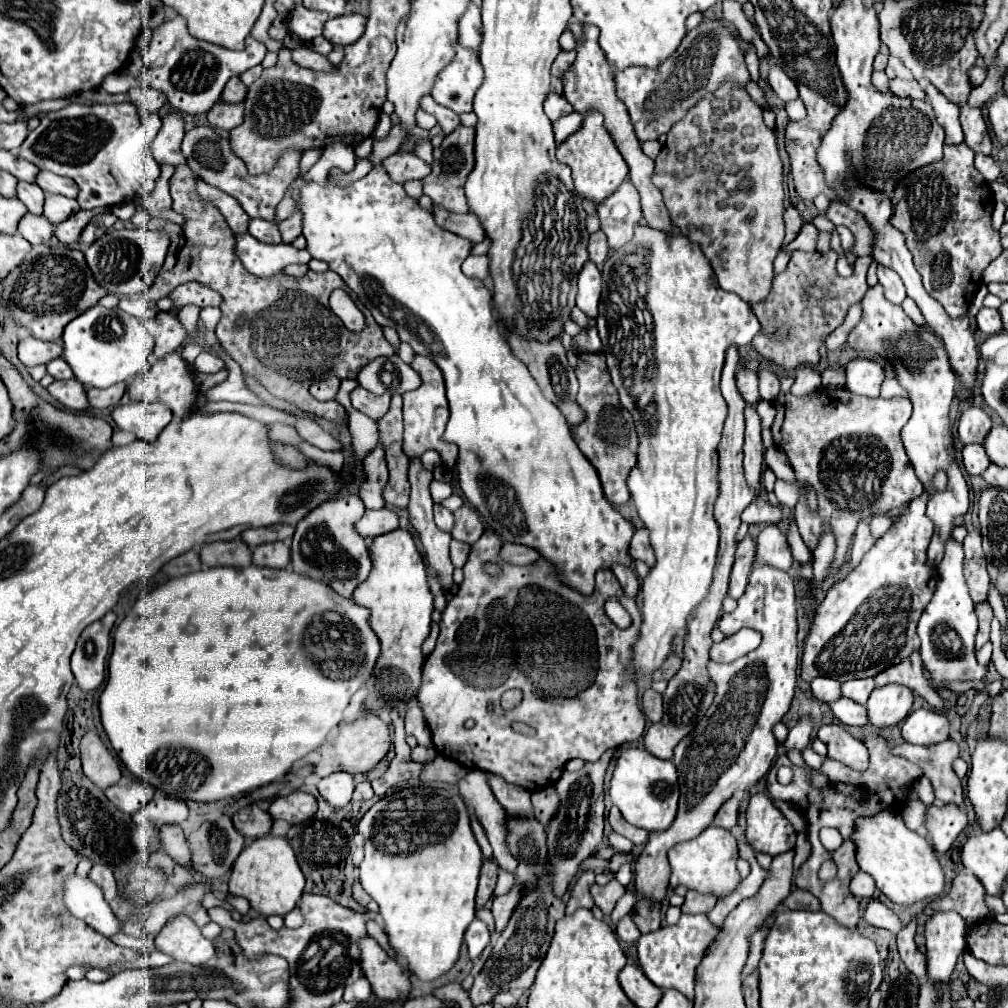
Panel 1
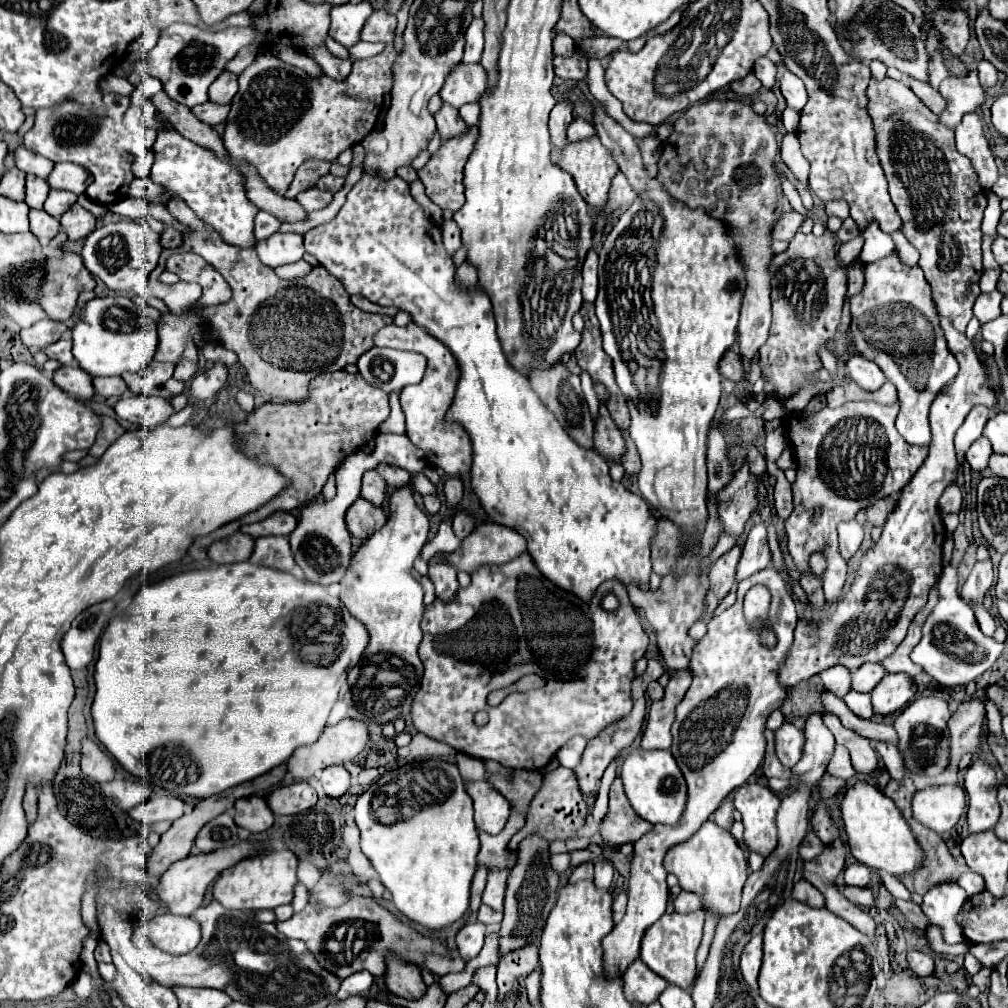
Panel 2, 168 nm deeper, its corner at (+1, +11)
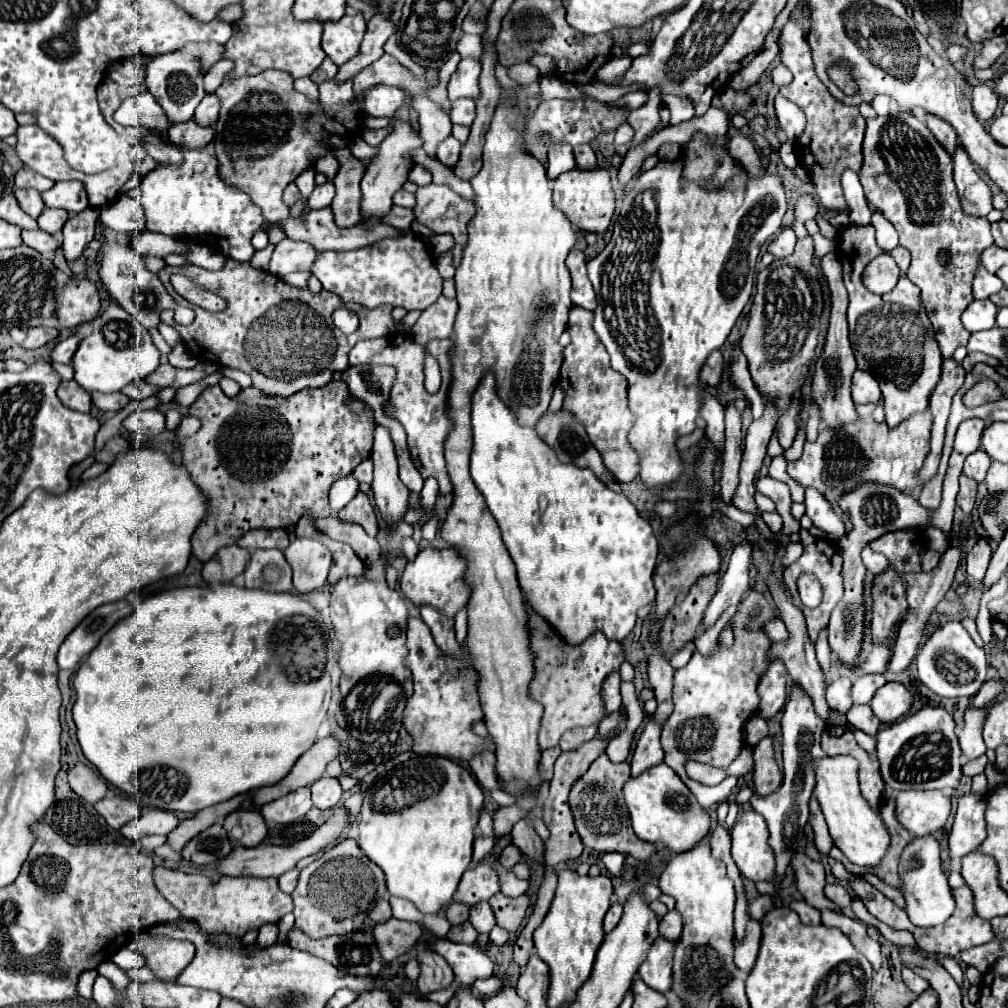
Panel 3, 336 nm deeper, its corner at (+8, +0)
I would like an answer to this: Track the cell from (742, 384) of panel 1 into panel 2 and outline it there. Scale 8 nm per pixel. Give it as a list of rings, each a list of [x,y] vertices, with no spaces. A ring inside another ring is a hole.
[[[727,350],[719,362],[719,372],[721,372],[721,376],[725,376],[733,382],[741,382],[743,374],[745,374],[743,364],[741,364],[741,356],[735,354],[733,350]]]

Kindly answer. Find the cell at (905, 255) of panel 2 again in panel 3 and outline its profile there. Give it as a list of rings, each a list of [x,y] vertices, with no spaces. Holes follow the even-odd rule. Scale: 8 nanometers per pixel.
[[[874,209],[874,213],[872,213],[872,225],[876,229],[876,243],[884,251],[892,251],[896,247],[896,243],[898,243],[898,233],[890,225],[890,221],[884,219],[884,215],[878,209]]]

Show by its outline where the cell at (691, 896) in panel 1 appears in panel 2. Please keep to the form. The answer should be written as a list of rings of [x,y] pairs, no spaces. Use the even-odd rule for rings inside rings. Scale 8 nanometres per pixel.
[[[681,892],[677,898],[675,898],[675,912],[679,914],[687,914],[687,912],[695,912],[703,908],[703,902],[699,900],[699,896],[695,896],[693,892]]]

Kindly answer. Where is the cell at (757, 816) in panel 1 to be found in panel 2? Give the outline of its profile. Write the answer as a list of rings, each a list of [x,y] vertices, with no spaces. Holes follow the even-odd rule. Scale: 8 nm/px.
[[[743,784],[733,794],[735,808],[743,816],[745,842],[751,852],[769,856],[777,848],[777,808],[779,794],[769,786]]]

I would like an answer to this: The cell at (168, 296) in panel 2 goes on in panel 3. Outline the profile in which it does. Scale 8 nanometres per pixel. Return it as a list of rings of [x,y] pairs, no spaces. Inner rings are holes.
[[[228,259],[220,271],[206,271],[196,265],[166,267],[158,273],[168,293],[176,303],[194,309],[196,317],[190,325],[178,325],[174,311],[160,315],[162,323],[174,327],[192,357],[200,361],[212,361],[222,367],[234,367],[252,375],[252,385],[266,395],[292,395],[308,387],[324,387],[330,383],[334,371],[348,369],[348,353],[362,339],[374,339],[390,335],[396,327],[392,319],[394,307],[378,307],[368,311],[358,303],[348,303],[350,309],[360,315],[360,327],[352,335],[340,333],[332,323],[332,311],[342,305],[338,295],[328,291],[310,293],[284,283],[280,277],[254,269],[250,263]],[[182,273],[200,287],[220,295],[226,301],[226,309],[220,313],[206,311],[198,305],[190,305],[170,285],[170,277]]]

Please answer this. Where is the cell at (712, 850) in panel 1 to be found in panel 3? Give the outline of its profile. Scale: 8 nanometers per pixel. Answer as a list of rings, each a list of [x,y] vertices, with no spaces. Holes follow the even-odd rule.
[[[706,841],[678,853],[660,873],[658,887],[676,899],[676,911],[682,915],[684,931],[674,947],[672,993],[690,1007],[708,1001],[738,971],[734,963],[734,883],[726,875],[726,865],[710,855]]]

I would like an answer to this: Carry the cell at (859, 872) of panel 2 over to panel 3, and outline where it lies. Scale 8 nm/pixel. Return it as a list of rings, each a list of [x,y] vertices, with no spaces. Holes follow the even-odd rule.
[[[826,885],[824,887],[824,895],[830,899],[830,901],[834,901],[838,907],[848,907],[850,905],[850,901],[852,901],[852,897],[850,897],[850,893],[842,887],[842,885]]]

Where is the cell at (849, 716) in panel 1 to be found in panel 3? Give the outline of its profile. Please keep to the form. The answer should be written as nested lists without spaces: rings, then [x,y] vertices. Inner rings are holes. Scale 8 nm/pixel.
[[[852,705],[852,709],[846,713],[846,717],[848,717],[848,723],[852,723],[854,727],[862,729],[868,735],[876,735],[878,729],[882,727],[882,723],[876,719],[870,705]]]

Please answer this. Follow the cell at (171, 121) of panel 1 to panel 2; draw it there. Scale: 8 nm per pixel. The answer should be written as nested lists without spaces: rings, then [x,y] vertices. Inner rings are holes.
[[[173,128],[157,134],[155,140],[155,164],[151,170],[151,180],[167,190],[167,196],[179,196],[187,206],[209,226],[221,232],[223,240],[235,246],[251,248],[255,244],[253,218],[259,212],[245,196],[243,176],[229,164],[215,158],[213,152],[185,140]]]

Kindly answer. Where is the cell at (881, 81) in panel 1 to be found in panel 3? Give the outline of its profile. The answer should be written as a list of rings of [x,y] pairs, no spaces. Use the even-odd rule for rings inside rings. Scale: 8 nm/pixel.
[[[892,113],[888,117],[876,117],[866,121],[866,137],[862,143],[864,163],[860,169],[860,183],[864,187],[866,199],[878,207],[884,217],[896,227],[900,235],[900,245],[912,253],[912,263],[908,267],[908,279],[922,289],[922,305],[932,321],[934,337],[948,359],[956,347],[966,345],[970,333],[960,323],[962,311],[974,301],[972,281],[980,265],[980,255],[986,247],[994,243],[990,233],[990,221],[984,217],[968,217],[960,209],[960,199],[952,179],[952,157],[928,131],[928,127],[910,113]]]

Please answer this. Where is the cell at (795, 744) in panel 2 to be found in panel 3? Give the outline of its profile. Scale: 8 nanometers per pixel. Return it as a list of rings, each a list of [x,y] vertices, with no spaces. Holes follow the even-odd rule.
[[[766,737],[754,747],[754,795],[768,797],[782,783],[782,771],[774,759],[772,741]]]

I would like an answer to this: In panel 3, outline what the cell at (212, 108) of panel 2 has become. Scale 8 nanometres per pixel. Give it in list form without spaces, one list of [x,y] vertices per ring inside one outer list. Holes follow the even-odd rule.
[[[194,119],[172,125],[168,129],[168,141],[176,147],[182,149],[202,149],[214,139],[214,129],[212,127],[200,127]]]

